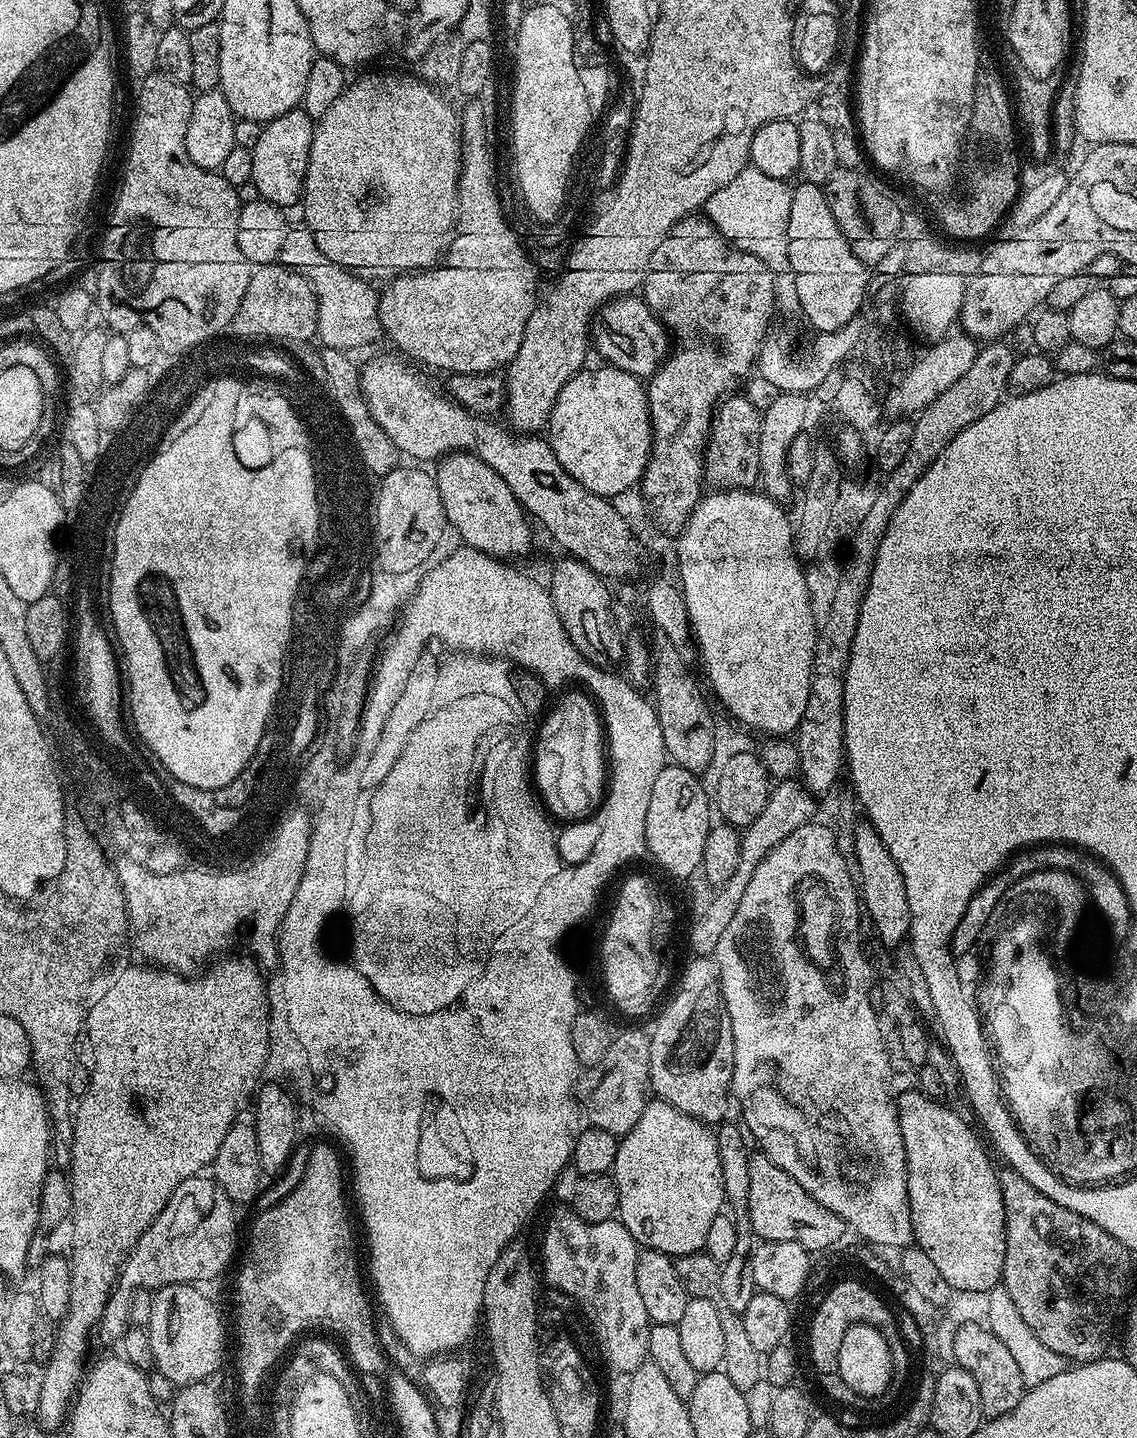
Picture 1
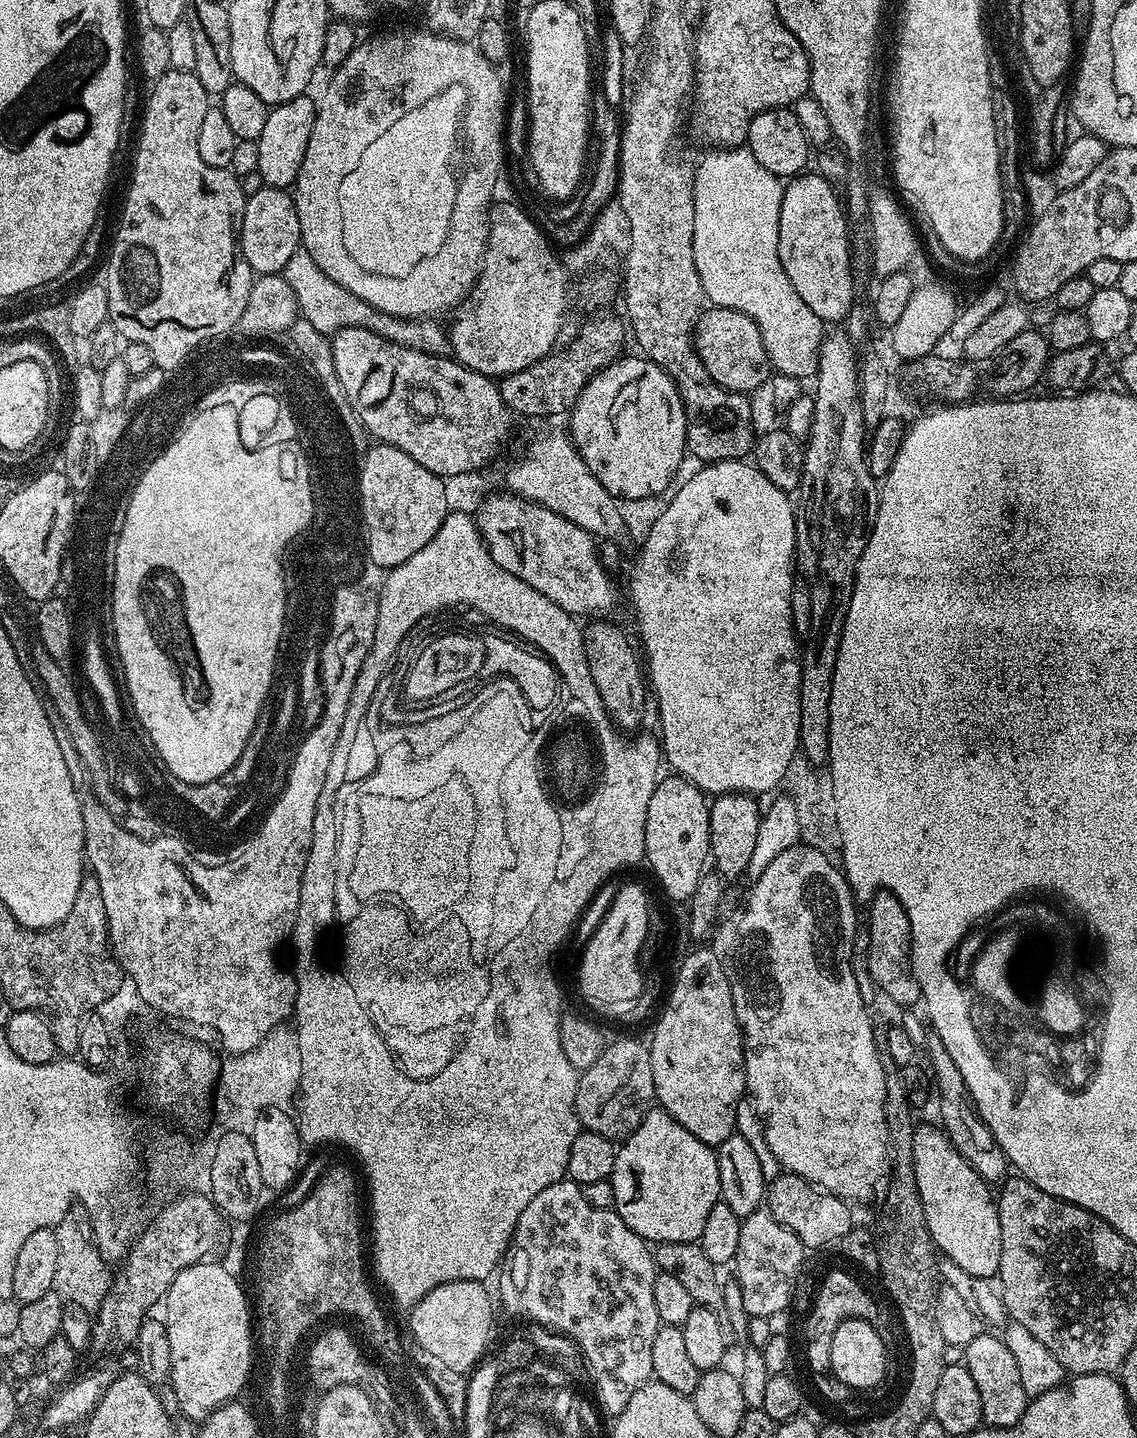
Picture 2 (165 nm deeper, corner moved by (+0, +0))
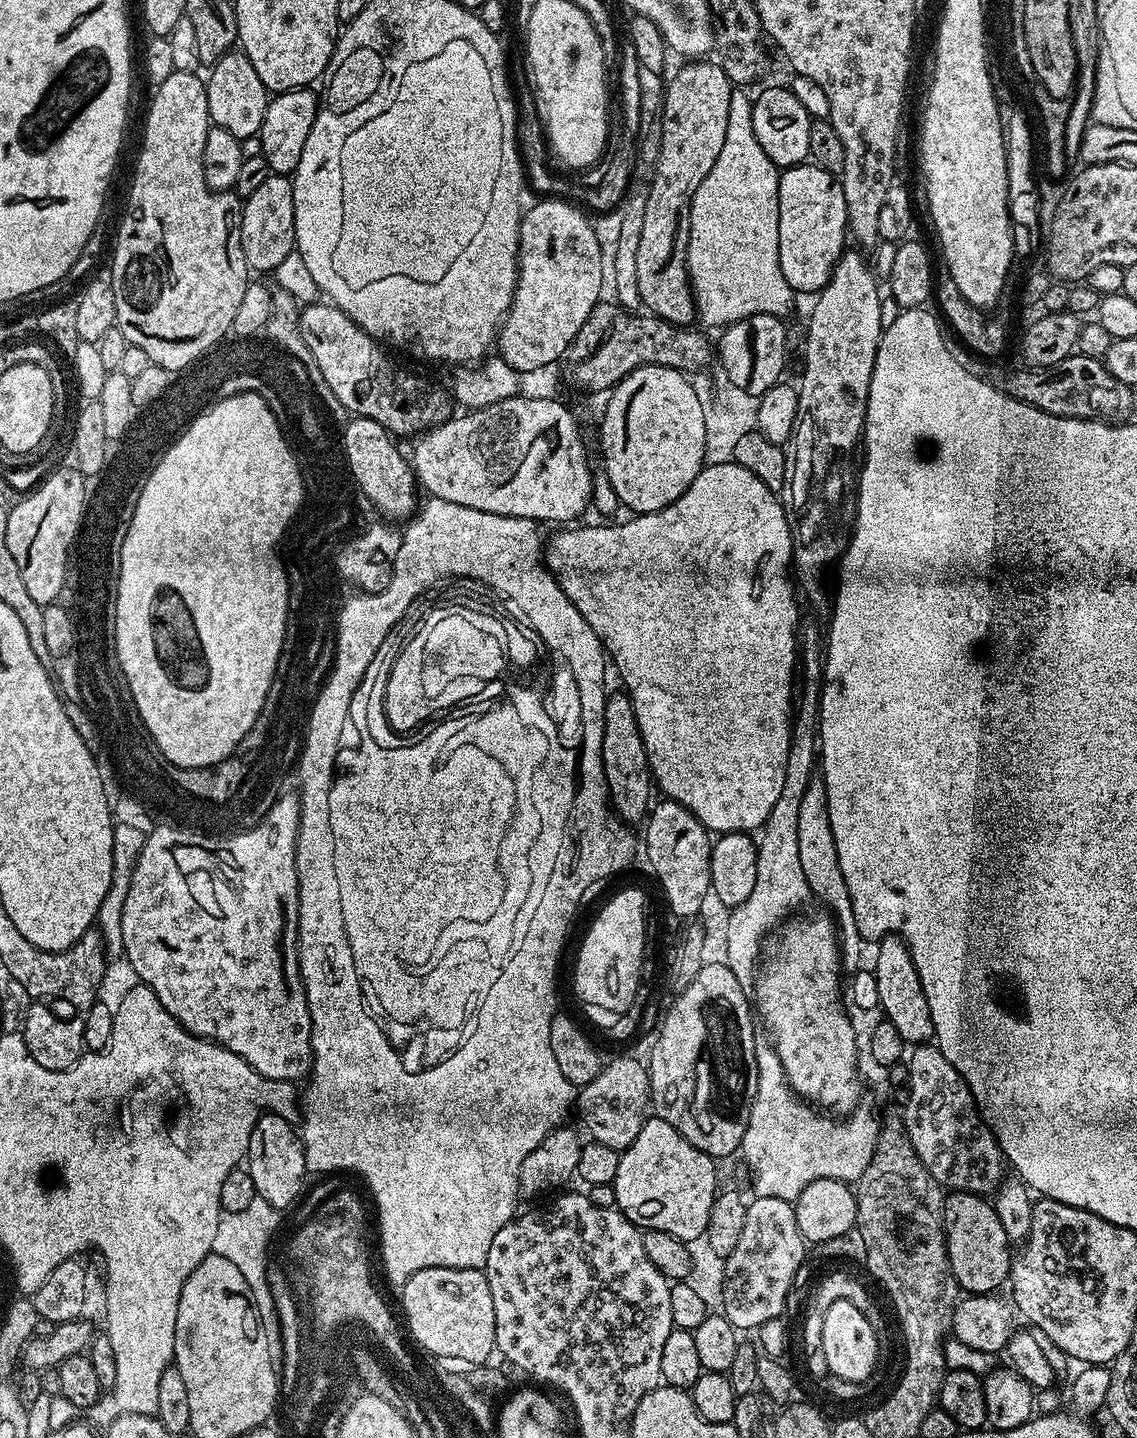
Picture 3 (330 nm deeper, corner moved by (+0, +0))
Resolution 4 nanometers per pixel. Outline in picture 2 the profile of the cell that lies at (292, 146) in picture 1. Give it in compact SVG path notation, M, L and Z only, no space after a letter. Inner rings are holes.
M305 94L298 98L290 98L290 102L269 107L266 126L256 139L258 146L258 166L256 171L259 179L267 187L291 189L298 178L298 170L302 170L302 158L305 157L306 145L310 141L310 130L314 130L316 109L315 99Z

